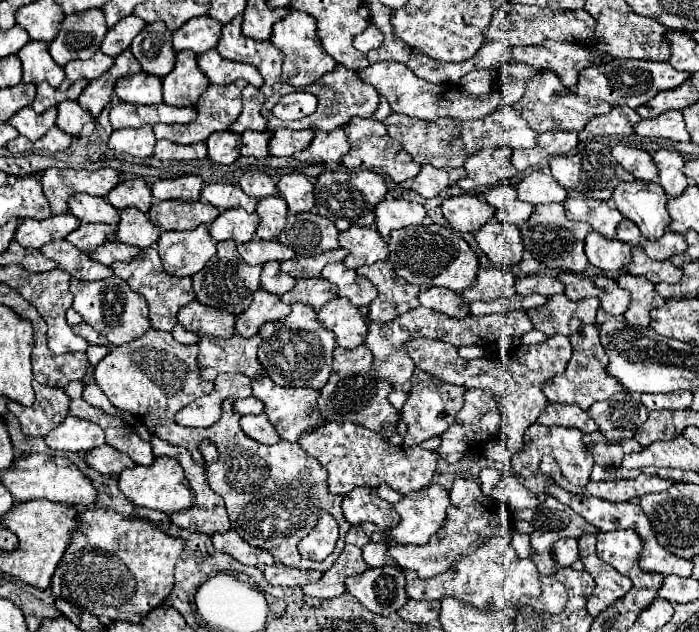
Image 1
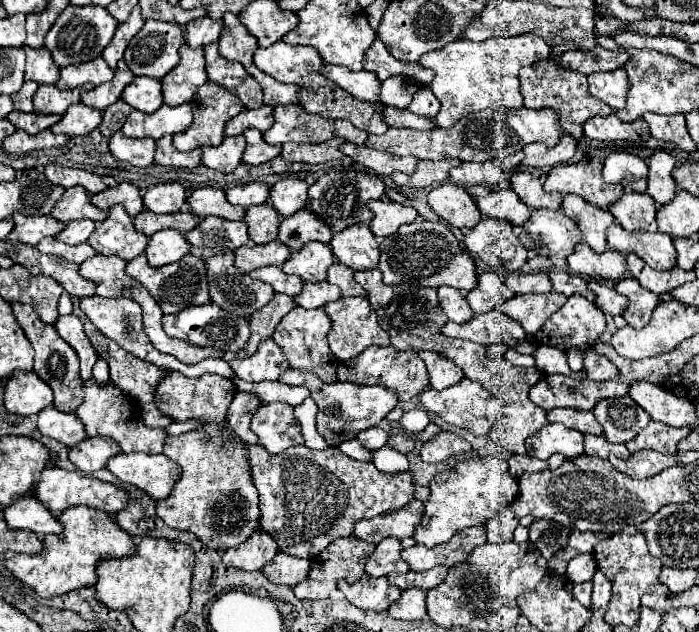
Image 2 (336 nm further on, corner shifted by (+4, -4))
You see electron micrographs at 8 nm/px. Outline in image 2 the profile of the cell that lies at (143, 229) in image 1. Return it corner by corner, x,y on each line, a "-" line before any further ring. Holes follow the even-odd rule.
113,206
107,218
97,224
87,242
103,256
133,260
145,252
149,240
133,228
133,220
123,206

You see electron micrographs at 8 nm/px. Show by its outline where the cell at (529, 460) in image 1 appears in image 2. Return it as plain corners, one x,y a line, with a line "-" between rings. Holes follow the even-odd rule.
545,424
531,438
525,440
527,454
539,460
547,460
551,454
565,454
567,458
577,458
583,454
583,434
563,424

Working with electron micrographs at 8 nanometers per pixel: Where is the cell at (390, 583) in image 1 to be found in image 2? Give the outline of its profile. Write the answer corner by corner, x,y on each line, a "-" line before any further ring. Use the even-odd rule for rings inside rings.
367,574
355,584
347,584
345,580
341,580
339,590
351,604
375,612
385,612
401,596
401,590
389,584
387,578
373,578

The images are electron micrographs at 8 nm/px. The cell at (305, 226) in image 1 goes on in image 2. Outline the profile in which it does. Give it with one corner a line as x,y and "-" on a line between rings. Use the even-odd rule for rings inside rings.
303,208
303,210
295,212
293,216
287,216
281,220
279,240
283,244
287,244
293,252
297,252
311,240
329,242
331,240
331,228

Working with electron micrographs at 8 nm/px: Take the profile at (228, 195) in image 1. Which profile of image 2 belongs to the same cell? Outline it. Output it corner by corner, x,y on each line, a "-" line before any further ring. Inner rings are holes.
219,188
193,190
193,194
187,198
187,206
189,206
189,212
199,218
213,214
213,216
221,216
225,220
243,220
243,216
245,216
245,208
229,204
225,198
225,192

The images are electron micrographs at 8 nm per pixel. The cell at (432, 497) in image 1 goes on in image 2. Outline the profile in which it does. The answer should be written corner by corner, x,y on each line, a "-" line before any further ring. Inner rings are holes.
499,456
459,458
457,466
439,472
431,480
431,494
425,502
425,514
415,530
415,542
423,546
437,546
447,542
457,530
469,526
483,526
503,506
519,494
517,480
509,474
509,464

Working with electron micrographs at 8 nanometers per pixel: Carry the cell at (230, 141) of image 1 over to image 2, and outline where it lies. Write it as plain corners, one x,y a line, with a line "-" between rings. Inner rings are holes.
227,136
221,146
203,146
203,164
217,172
233,172
241,164
245,150
245,136

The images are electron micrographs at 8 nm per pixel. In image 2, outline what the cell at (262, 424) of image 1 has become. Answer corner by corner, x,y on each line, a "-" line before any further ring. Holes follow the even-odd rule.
283,402
263,404
251,420
251,430
259,436
259,444
271,454
281,454
291,446
303,444
293,406

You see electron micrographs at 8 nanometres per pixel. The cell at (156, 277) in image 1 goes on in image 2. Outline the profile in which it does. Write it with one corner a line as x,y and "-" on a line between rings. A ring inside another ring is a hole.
141,254
139,258
133,258
131,262
127,262
125,272
139,280
149,292
151,296
157,300
157,304
161,306
161,310
165,314
175,314
181,312
187,306
193,304
205,304
209,302
209,288
207,288
207,268
205,268
205,260
193,254
183,256
179,262
173,262
171,266
161,266
161,268
153,268
149,266
147,258

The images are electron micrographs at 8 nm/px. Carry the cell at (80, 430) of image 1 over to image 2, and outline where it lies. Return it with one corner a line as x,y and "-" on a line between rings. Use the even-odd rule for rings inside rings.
47,406
37,414
37,428
41,434
51,436
67,446
75,446
87,438
83,422
75,414
57,412
57,408

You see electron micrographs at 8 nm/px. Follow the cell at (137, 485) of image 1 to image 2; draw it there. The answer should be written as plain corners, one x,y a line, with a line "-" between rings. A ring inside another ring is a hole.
119,452
107,462
107,468
125,484
133,484
147,492
153,500
163,500
171,494
179,480
179,464
163,454
125,454

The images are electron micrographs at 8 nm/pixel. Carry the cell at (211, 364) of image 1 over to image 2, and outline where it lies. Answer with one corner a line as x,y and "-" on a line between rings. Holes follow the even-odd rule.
265,340
263,344
259,344
259,350
253,356
243,360
231,360
229,364
239,378
249,382
279,380
279,376
289,370
287,358
273,340

